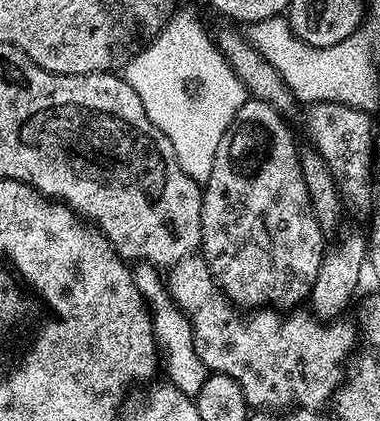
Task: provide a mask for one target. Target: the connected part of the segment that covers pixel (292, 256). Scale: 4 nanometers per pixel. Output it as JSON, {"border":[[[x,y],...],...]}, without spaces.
{"border":[[[248,99],[241,107],[241,111],[237,111],[233,123],[229,123],[225,135],[221,135],[221,143],[217,143],[217,151],[213,155],[213,171],[209,171],[209,179],[202,186],[201,252],[215,282],[219,284],[219,290],[231,300],[232,305],[243,311],[259,311],[264,307],[270,307],[276,311],[291,311],[302,306],[310,298],[311,285],[317,279],[319,262],[324,257],[325,244],[323,245],[323,241],[325,241],[325,234],[317,223],[317,215],[311,206],[311,196],[305,187],[305,179],[299,181],[299,175],[303,172],[299,162],[300,146],[297,144],[295,148],[291,149],[291,146],[297,141],[294,136],[290,141],[287,141],[293,133],[283,121],[286,120],[267,101]]]}

